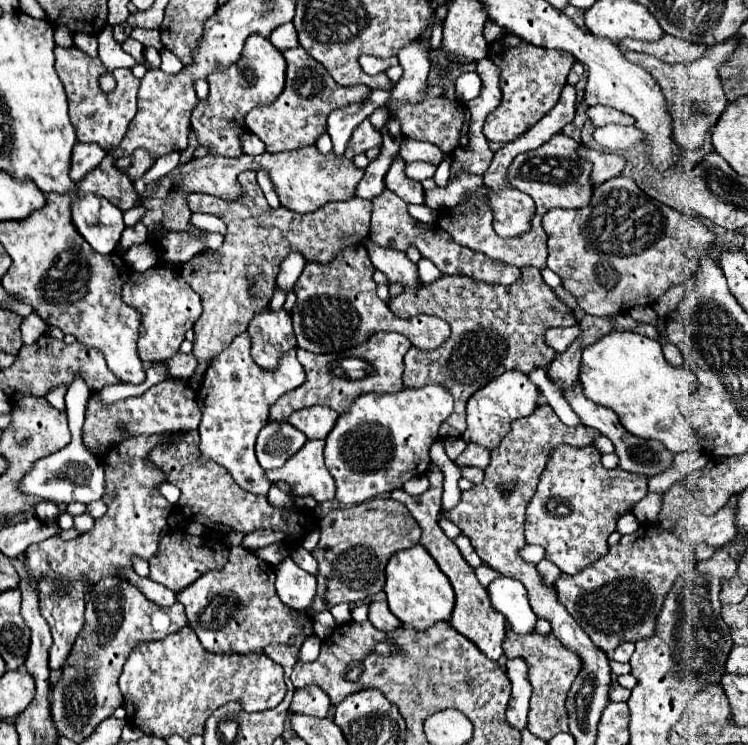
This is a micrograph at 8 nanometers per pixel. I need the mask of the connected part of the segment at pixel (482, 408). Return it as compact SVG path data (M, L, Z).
M508 370L506 374L498 376L494 382L478 390L474 398L468 400L468 408L466 408L468 428L462 434L462 438L466 442L476 442L480 446L494 450L510 430L510 424L514 420L534 414L534 410L538 408L538 398L540 398L540 390L526 374L522 374L520 370Z

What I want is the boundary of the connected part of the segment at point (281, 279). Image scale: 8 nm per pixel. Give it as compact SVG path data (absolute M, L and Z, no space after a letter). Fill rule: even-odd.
M288 254L286 260L282 260L276 284L286 292L290 292L290 288L294 288L294 282L302 274L302 268L306 268L306 258L302 258L300 254Z

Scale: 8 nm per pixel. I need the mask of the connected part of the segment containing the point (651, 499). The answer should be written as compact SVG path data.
M648 492L648 496L634 506L632 514L634 514L642 524L656 522L656 520L658 520L658 514L660 514L660 510L662 510L662 498L664 498L664 492Z

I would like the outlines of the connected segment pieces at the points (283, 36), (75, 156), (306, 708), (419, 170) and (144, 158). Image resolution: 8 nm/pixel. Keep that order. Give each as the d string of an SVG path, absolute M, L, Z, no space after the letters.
M290 22L290 24L282 24L282 26L278 26L278 28L270 34L268 40L270 40L280 52L286 52L286 50L290 50L290 48L300 46L292 22Z
M76 144L72 150L72 166L70 166L70 178L78 178L78 182L94 170L102 160L106 152L98 144Z
M306 686L306 688L294 690L290 710L294 714L310 714L310 716L324 718L330 710L330 698L324 694L320 686Z
M410 162L406 166L406 176L408 178L414 178L416 182L422 182L422 180L428 180L428 178L434 178L438 166L430 164L430 162Z
M136 150L130 158L120 158L116 164L118 164L118 168L124 170L132 180L136 180L136 178L140 178L146 170L152 168L152 158L150 158L148 152L144 152L144 150Z

